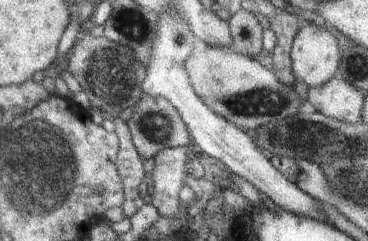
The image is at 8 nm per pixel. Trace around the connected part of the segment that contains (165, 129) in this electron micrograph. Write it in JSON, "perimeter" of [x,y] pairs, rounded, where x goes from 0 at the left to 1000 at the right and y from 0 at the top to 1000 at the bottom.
{"perimeter":[[[394,390],[372,452],[351,519],[391,656],[416,660],[440,618],[508,610],[522,593],[508,523],[454,411]]]}

